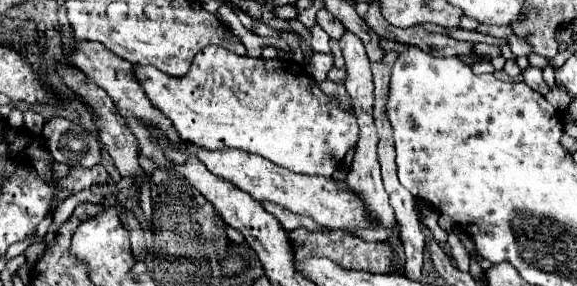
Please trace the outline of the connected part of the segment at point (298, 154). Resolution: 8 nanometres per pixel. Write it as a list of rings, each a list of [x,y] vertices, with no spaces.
[[[208,45],[204,47],[192,61],[192,67],[190,71],[184,75],[184,77],[172,77],[172,75],[166,75],[162,73],[160,69],[152,67],[152,65],[134,65],[134,77],[138,81],[138,85],[142,87],[142,91],[148,95],[148,99],[152,101],[154,107],[158,107],[176,127],[180,139],[184,141],[192,141],[194,145],[200,145],[200,147],[206,147],[210,151],[216,151],[216,149],[244,149],[244,151],[250,151],[250,153],[256,153],[256,155],[262,155],[266,159],[270,159],[272,163],[280,165],[280,167],[286,167],[294,173],[306,173],[306,175],[322,175],[322,177],[330,177],[334,173],[334,169],[340,165],[340,161],[344,159],[346,151],[356,145],[358,141],[358,125],[356,125],[356,119],[354,119],[354,113],[346,113],[338,107],[338,101],[336,99],[330,99],[322,93],[322,89],[318,87],[318,83],[306,73],[306,69],[290,59],[254,59],[254,57],[248,57],[248,55],[234,55],[232,51],[228,49],[222,49],[218,45]]]

